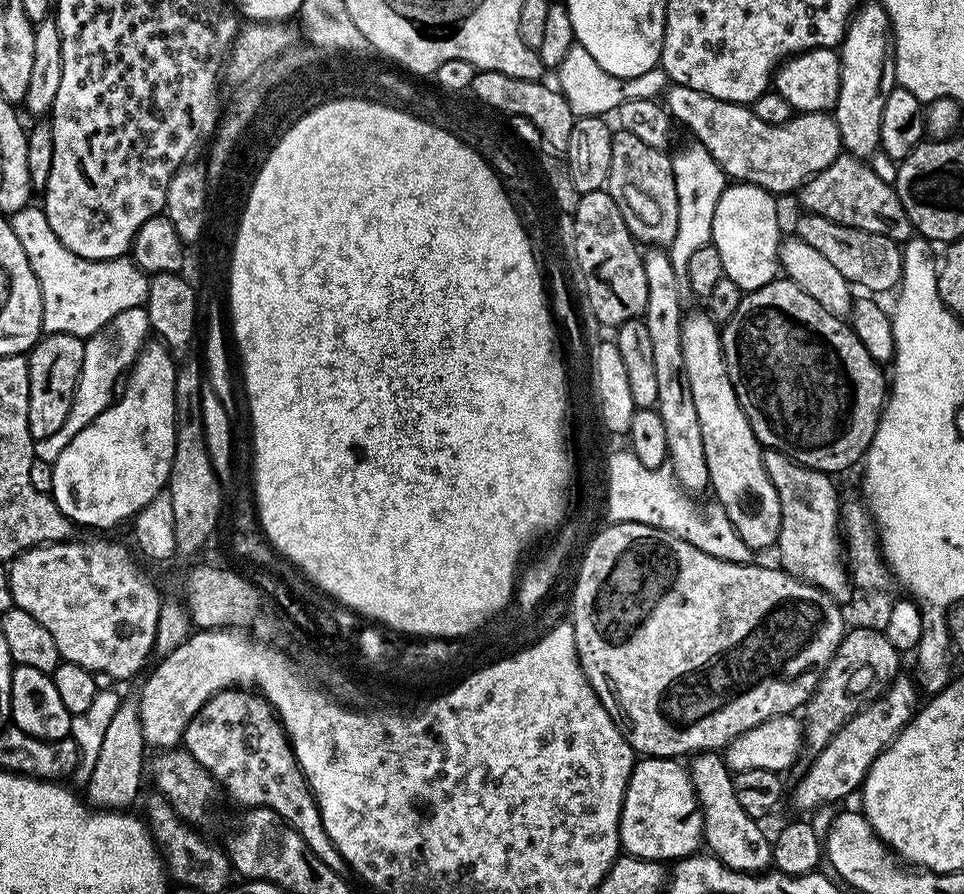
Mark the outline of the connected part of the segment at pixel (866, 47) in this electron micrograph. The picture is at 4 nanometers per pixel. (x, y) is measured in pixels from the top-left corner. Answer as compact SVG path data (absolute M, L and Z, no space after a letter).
M879 2L864 4L855 9L852 21L838 46L840 54L840 93L834 109L841 141L879 141L882 110L886 107L886 94L897 87L896 54L892 42L892 23Z

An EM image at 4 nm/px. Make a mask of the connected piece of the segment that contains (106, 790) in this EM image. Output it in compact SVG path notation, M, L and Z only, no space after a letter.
M121 702L114 718L103 735L102 746L98 751L98 762L90 777L86 800L89 805L100 810L128 810L133 806L132 799L140 792L140 779L146 776L146 756L144 760L144 735L140 721L140 709L135 703Z

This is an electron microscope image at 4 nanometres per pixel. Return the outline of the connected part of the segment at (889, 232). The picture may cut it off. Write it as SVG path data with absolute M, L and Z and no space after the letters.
M842 154L826 166L826 170L815 173L810 181L812 188L812 205L810 211L822 218L830 218L830 222L838 222L842 226L850 226L858 230L866 230L870 234L882 234L882 238L890 238L897 242L905 242L914 236L914 229L902 202L898 198L895 187L888 184L868 164L863 164L856 156Z

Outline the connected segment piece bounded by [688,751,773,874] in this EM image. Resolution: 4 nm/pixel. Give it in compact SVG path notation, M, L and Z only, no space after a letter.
M699 752L688 764L698 805L703 816L703 843L723 864L739 872L753 874L765 871L772 863L772 845L769 835L766 836L763 825L752 818L739 805L735 797L733 775L723 757L717 752Z

